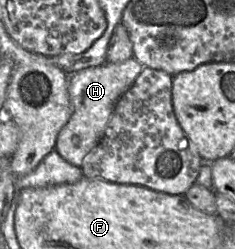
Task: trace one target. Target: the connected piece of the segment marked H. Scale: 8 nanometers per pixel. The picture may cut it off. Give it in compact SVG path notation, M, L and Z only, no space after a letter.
M131 57L122 63L105 62L69 75L68 93L71 116L58 134L55 151L69 163L81 167L85 157L104 135L119 98L132 86L144 67Z

